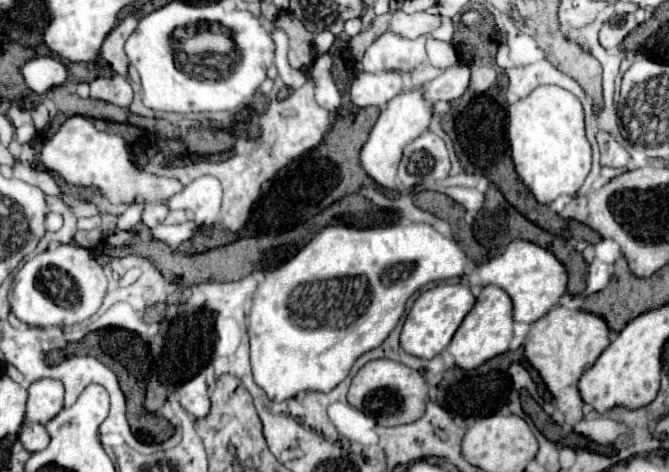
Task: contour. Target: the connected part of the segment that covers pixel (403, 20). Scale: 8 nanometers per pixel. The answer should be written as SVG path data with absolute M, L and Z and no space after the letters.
M398 11L394 17L392 17L392 23L390 23L390 31L402 35L402 37L420 37L420 35L430 35L434 29L438 29L442 23L442 17L440 15L432 15L428 11L422 11L422 13L414 13L414 15L408 15L404 11Z

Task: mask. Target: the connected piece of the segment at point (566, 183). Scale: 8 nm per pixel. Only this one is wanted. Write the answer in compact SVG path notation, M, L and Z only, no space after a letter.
M544 85L544 87L534 89L526 99L512 103L508 107L508 139L510 139L512 161L514 161L516 173L530 187L538 203L548 205L556 197L562 197L562 195L574 197L590 173L592 147L584 131L584 109L582 109L580 99L568 89L562 89L558 85Z

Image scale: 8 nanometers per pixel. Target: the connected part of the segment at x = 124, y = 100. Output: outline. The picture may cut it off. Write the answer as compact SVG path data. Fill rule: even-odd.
M122 75L98 77L90 83L90 97L114 103L118 107L128 107L132 101L132 87Z

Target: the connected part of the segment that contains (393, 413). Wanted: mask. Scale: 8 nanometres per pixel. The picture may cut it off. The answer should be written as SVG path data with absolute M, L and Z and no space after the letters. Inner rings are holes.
M376 359L376 361L368 361L354 375L348 391L348 403L360 409L364 415L372 417L382 427L408 425L424 415L428 389L430 387L420 371L392 359Z

